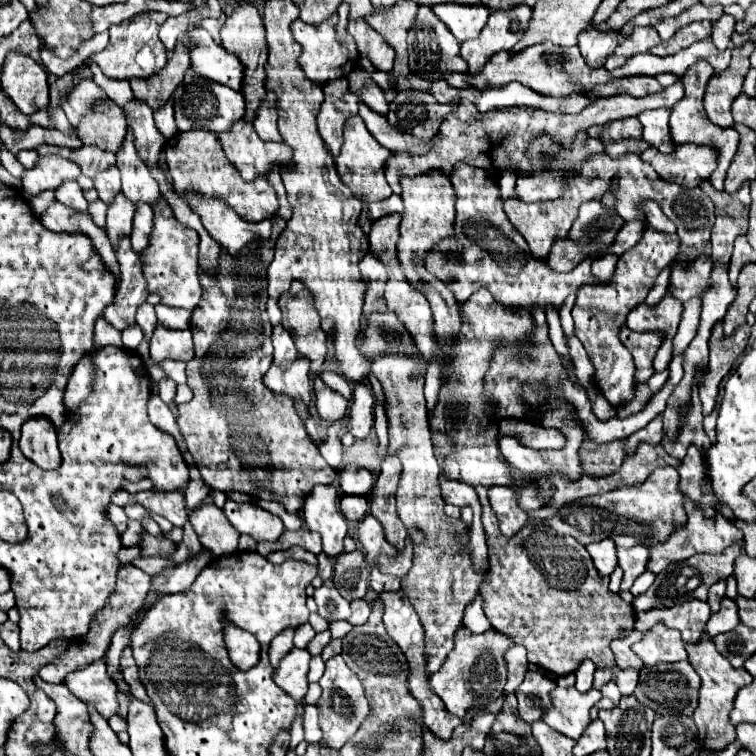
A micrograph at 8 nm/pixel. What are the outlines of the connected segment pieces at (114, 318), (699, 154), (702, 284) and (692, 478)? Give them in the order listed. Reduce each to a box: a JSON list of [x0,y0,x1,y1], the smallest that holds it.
[[102,236,149,332],[642,144,718,186],[670,256,712,303],[676,446,706,500]]

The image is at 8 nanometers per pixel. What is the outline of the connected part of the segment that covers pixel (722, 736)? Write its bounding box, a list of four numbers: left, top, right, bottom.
[686,634,754,752]

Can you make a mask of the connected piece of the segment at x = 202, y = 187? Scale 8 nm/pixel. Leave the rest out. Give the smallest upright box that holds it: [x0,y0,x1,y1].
[166,132,278,222]

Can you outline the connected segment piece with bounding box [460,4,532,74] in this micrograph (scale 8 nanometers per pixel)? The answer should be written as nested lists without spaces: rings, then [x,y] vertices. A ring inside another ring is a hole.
[[[518,4],[504,12],[492,12],[480,36],[466,40],[460,46],[460,56],[468,62],[470,74],[476,74],[486,64],[488,56],[494,56],[500,50],[510,50],[526,32],[530,16],[532,10],[526,4]]]

